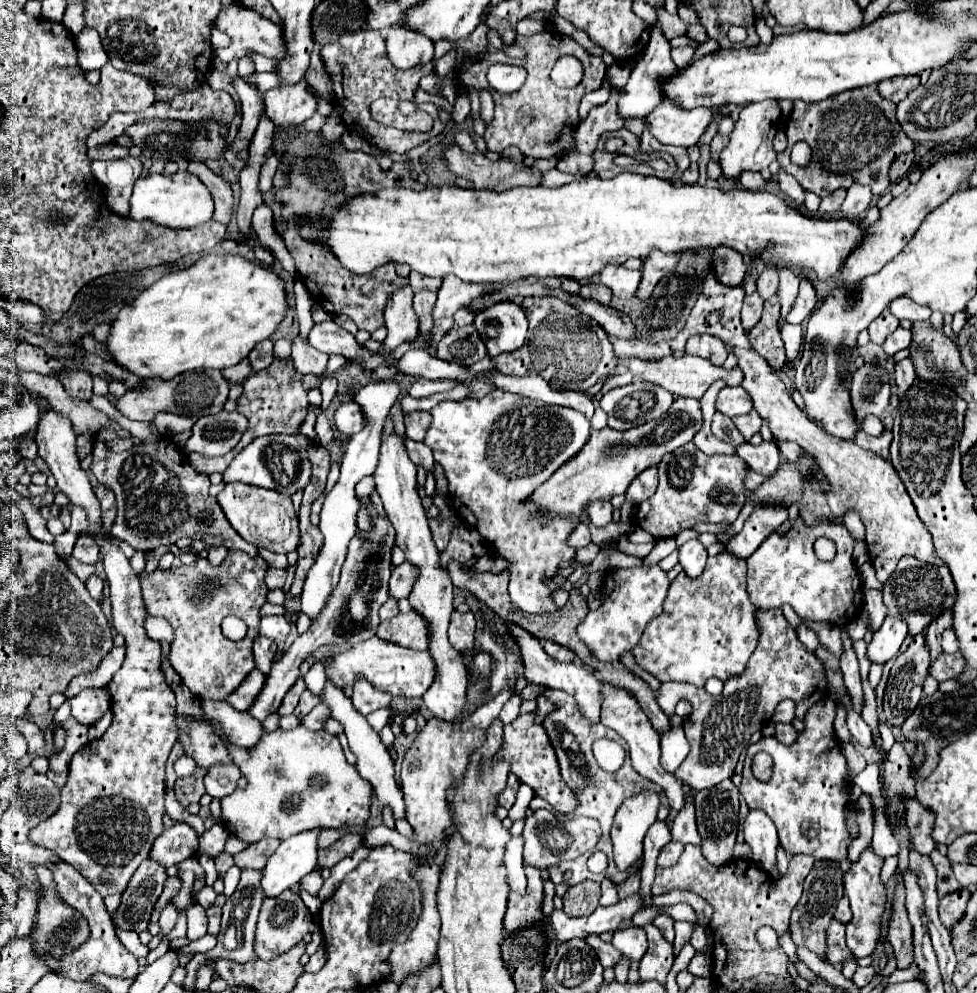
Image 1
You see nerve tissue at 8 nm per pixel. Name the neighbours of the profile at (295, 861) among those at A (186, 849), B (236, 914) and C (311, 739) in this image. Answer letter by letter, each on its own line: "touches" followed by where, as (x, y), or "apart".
A: apart
B: touches (261, 885)
C: touches (301, 831)

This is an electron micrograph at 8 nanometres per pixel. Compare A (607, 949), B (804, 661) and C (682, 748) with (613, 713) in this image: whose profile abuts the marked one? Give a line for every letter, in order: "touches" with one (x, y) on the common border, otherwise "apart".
A: apart
B: touches (677, 779)
C: touches (660, 756)

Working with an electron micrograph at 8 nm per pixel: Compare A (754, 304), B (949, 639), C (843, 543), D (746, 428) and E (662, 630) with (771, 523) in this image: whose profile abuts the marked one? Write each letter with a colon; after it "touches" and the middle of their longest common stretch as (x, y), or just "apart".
A: apart
B: apart
C: touches (761, 543)
D: apart
E: touches (735, 554)

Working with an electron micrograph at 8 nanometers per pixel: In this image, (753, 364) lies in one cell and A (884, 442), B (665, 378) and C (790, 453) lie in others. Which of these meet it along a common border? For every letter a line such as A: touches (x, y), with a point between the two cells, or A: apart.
A: touches (869, 450)
B: touches (742, 374)
C: touches (795, 442)

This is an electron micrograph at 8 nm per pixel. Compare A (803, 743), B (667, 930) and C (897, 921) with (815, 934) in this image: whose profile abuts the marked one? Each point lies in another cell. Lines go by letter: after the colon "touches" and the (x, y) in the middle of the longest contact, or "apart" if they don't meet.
A: touches (827, 860)
B: apart
C: apart

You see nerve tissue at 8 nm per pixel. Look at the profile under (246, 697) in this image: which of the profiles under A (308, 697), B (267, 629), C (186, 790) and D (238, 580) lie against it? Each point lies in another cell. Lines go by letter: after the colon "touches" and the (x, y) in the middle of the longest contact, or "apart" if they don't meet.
A: apart
B: apart
C: apart
D: touches (239, 685)

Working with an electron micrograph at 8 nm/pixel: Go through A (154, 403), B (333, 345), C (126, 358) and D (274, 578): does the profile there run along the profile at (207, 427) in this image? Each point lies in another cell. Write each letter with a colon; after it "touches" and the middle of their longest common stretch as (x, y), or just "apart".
A: touches (208, 414)
B: apart
C: apart
D: apart

